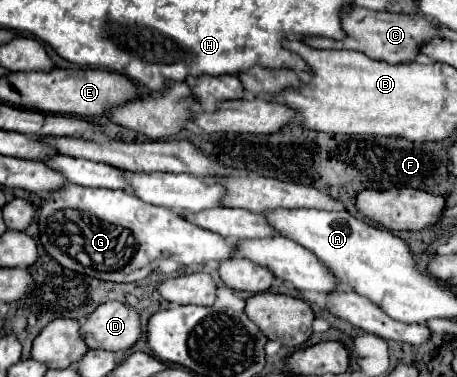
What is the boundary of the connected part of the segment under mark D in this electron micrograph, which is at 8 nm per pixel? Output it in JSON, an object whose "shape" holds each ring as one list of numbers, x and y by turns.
{"shape":[[106,302,88,316,82,334,90,348,128,350,142,336,140,312,122,302]]}

